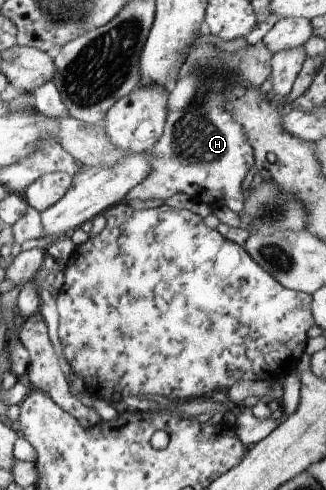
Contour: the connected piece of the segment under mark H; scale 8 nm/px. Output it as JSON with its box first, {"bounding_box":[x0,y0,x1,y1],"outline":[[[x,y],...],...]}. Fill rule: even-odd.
{"bounding_box":[124,41,273,216],"outline":[[[259,41],[237,53],[222,52],[206,68],[184,71],[175,89],[169,93],[164,133],[148,151],[152,161],[149,174],[125,195],[124,202],[168,199],[176,193],[186,193],[195,202],[206,202],[213,209],[228,207],[242,216],[246,198],[242,181],[246,173],[254,169],[254,154],[242,126],[225,108],[225,91],[229,91],[232,82],[240,82],[245,87],[260,87],[271,74],[273,55]]]}

